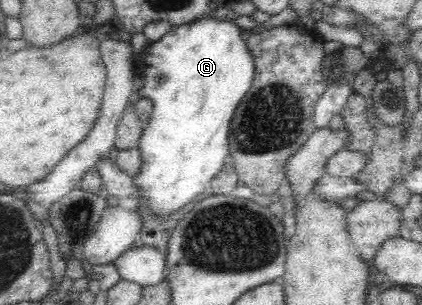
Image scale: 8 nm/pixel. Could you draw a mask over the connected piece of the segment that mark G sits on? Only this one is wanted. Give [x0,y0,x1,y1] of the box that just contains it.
[127,18,254,218]

